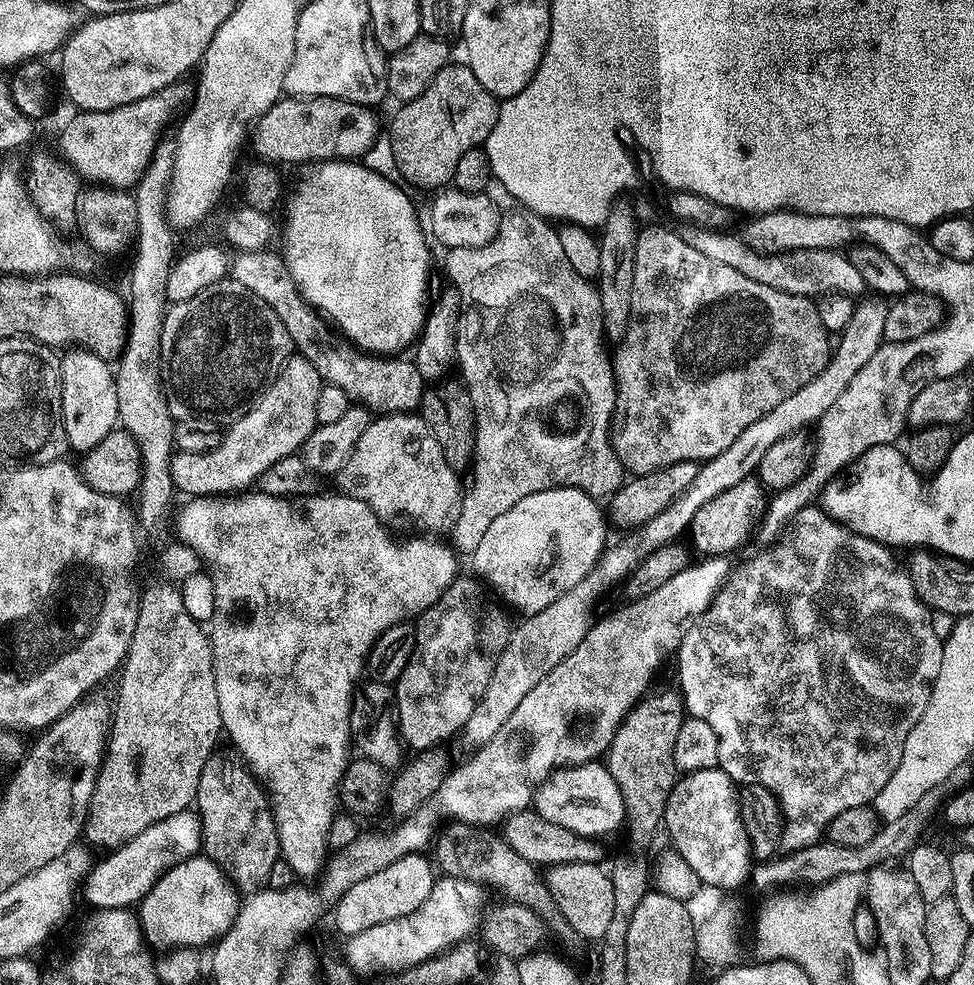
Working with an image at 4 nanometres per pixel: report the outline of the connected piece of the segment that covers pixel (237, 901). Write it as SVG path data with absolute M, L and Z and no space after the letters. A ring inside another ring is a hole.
M197 854L190 857L189 860L183 860L181 864L171 868L162 878L158 878L156 885L145 894L138 905L140 931L143 932L145 941L153 949L200 950L203 944L215 945L216 941L226 934L226 930L230 930L234 918L240 913L241 903L241 893L236 885L225 876L223 870L207 856Z

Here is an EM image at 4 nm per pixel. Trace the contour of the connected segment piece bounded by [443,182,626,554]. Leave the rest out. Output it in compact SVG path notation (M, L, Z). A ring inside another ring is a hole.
M492 182L488 185L486 195L490 202L500 210L500 233L495 240L491 240L486 246L481 248L450 248L443 253L444 268L448 271L447 283L455 288L460 295L460 319L456 322L456 358L455 363L460 364L459 375L468 386L470 402L474 410L476 419L476 447L472 454L470 463L470 473L472 472L472 485L467 485L462 510L450 529L450 537L455 547L461 553L471 554L482 536L490 527L490 522L498 518L500 514L505 514L512 506L527 498L530 494L537 494L538 491L550 490L556 487L576 487L595 498L611 497L613 492L620 489L625 483L626 473L624 467L620 465L620 460L616 457L616 449L610 439L610 425L614 420L614 413L617 411L616 396L617 385L614 381L614 368L604 354L605 336L603 332L602 314L600 313L599 294L587 280L583 280L566 262L564 251L560 249L560 241L555 231L551 232L547 228L545 217L537 216L523 204L519 204L515 198L506 190L506 186Z

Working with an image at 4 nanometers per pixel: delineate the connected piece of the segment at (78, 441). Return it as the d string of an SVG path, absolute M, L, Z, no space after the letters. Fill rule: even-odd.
M72 350L68 357L60 360L60 377L62 378L62 418L64 419L64 433L68 439L68 447L74 453L87 454L92 448L106 438L112 429L117 427L120 415L118 414L118 394L116 393L116 377L109 361L101 356L95 356L87 350Z

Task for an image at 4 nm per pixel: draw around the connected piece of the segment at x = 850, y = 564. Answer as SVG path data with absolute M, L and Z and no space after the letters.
M809 506L804 508L792 519L790 527L787 529L785 538L781 544L773 546L769 552L762 552L754 557L749 564L744 564L740 569L733 571L728 579L724 581L724 585L720 588L720 593L713 598L712 604L706 611L703 612L697 620L693 620L688 625L688 633L682 638L679 652L675 653L676 668L680 671L680 685L678 691L684 701L684 706L688 716L694 718L702 718L706 722L710 722L710 726L714 730L714 734L720 732L718 737L718 766L731 778L733 782L740 786L749 784L760 784L766 790L772 792L773 798L780 807L780 815L782 823L780 826L780 842L778 845L781 853L797 852L806 846L817 843L825 835L828 823L834 818L838 818L838 814L843 814L846 810L854 810L854 806L862 806L863 804L871 805L872 799L878 794L878 790L882 790L882 786L886 786L886 782L890 780L890 774L894 772L898 766L898 762L902 758L902 746L906 742L906 734L910 734L910 730L914 730L914 722L918 722L918 718L922 718L922 714L926 714L926 706L932 697L932 687L938 678L938 670L942 670L942 654L944 653L944 645L938 635L934 634L934 629L931 626L932 613L927 604L920 599L916 592L916 586L912 581L911 571L907 567L904 568L896 561L897 553L889 548L887 544L879 544L876 540L866 538L862 534L858 534L854 530L850 530L845 524L839 524L836 519L828 515L820 506Z

